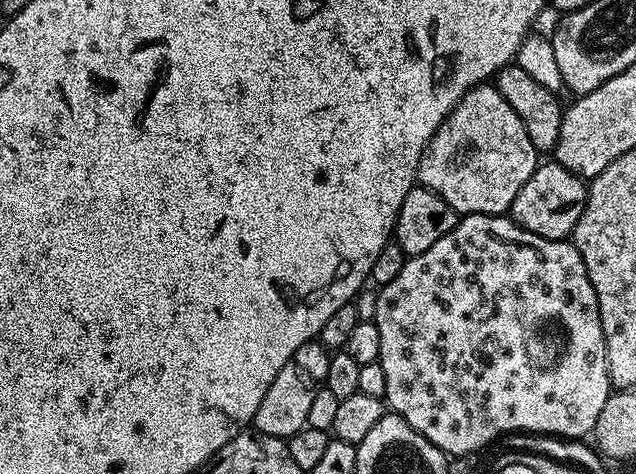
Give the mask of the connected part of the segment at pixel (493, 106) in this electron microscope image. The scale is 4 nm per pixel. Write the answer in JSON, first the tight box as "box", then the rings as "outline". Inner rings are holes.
{"box":[418,83,538,215],"outline":[[[480,83],[475,87],[469,88],[467,92],[459,98],[458,110],[460,109],[460,146],[455,149],[454,146],[436,145],[430,151],[425,152],[418,162],[418,181],[425,189],[432,189],[442,199],[446,199],[446,203],[450,203],[452,210],[458,215],[467,215],[469,213],[494,213],[504,215],[511,210],[514,203],[514,195],[518,195],[518,191],[522,189],[522,183],[526,183],[526,179],[530,179],[530,175],[534,175],[538,164],[538,150],[534,147],[534,143],[530,143],[530,135],[526,135],[526,127],[522,127],[522,119],[518,119],[518,115],[514,111],[514,107],[510,107],[510,103],[506,103],[506,99],[496,90],[495,84]]]}

